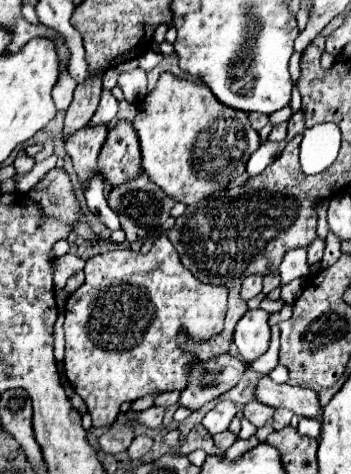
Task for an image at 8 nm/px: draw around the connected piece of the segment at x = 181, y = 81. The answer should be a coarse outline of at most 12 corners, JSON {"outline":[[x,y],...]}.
{"outline":[[162,72],[138,104],[144,174],[198,204],[260,146],[246,112]]}

